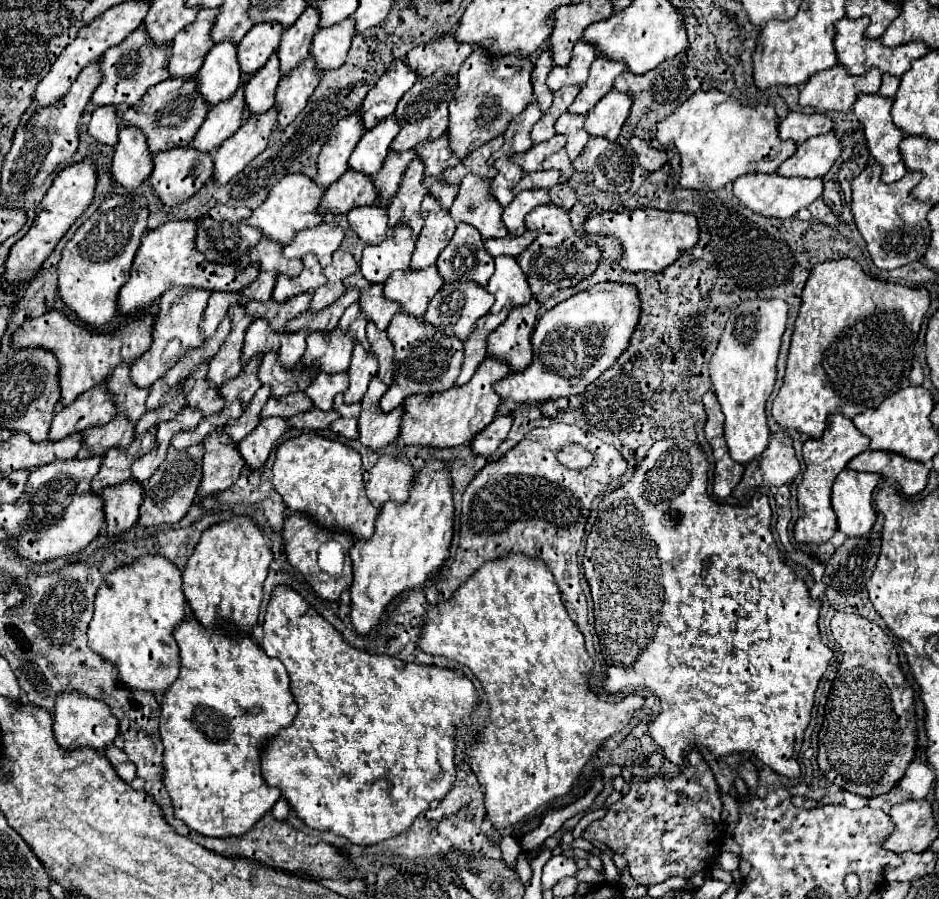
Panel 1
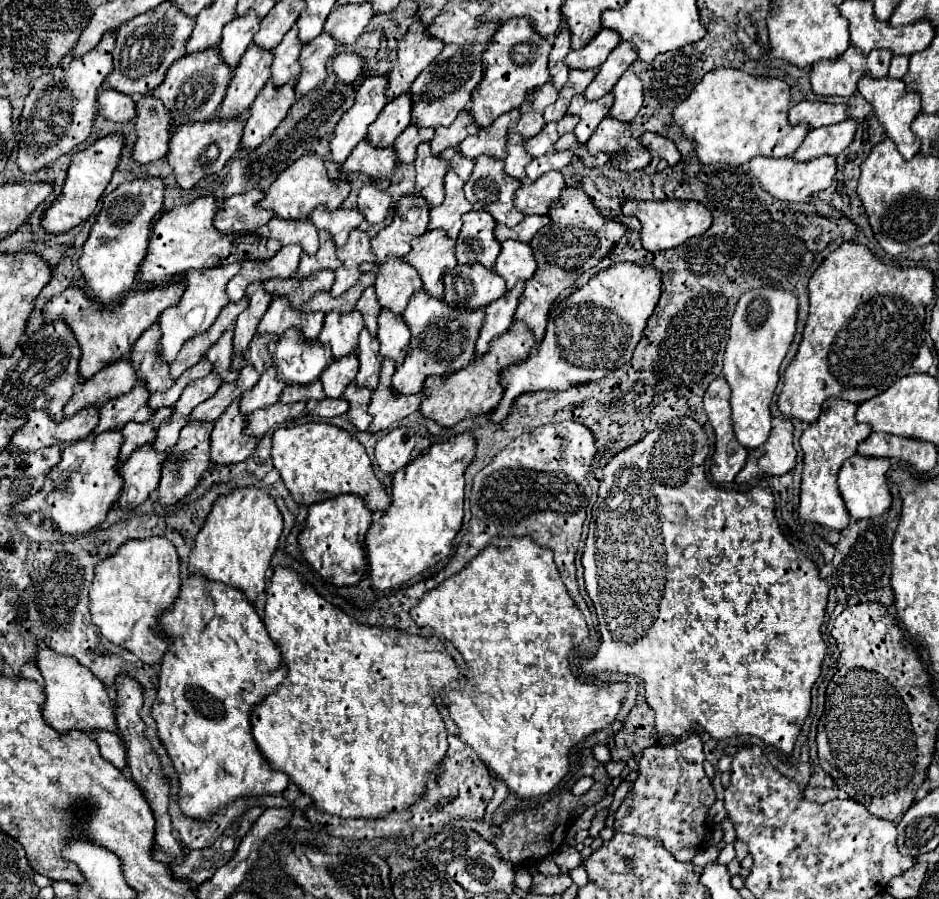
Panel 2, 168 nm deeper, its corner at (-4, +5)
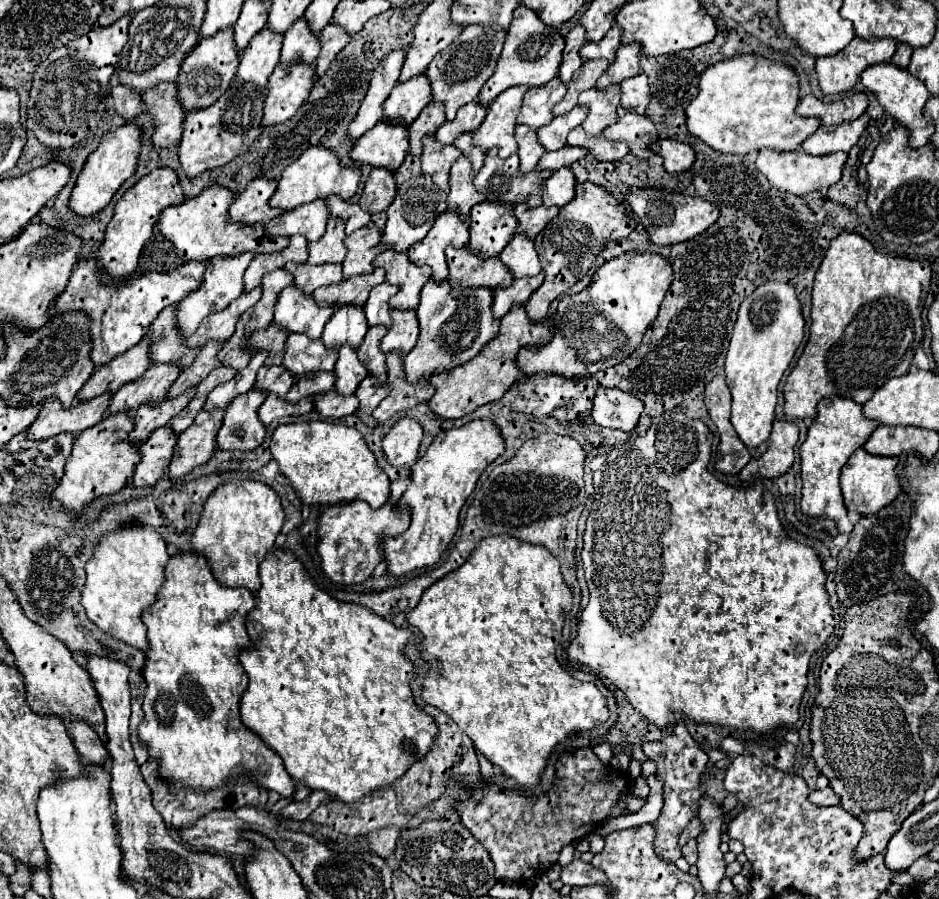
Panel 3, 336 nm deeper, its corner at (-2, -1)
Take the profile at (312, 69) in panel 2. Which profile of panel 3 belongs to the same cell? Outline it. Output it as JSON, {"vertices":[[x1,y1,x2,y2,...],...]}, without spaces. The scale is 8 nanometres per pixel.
{"vertices":[[330,22,322,32,320,32,320,46,322,46,322,52,316,60,316,70,318,70,318,76,322,76,330,64,338,58,338,54,344,50,344,46,352,40,350,34,344,32,342,26]]}

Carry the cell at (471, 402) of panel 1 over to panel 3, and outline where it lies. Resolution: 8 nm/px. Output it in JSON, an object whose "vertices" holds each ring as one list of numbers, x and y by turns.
{"vertices":[[524,306,510,308,510,314,506,314,500,320,500,332,494,340,490,340,474,360,468,360,466,364,454,368,454,372,442,372,430,376,430,384,436,388,436,394,430,398,428,406,432,412,436,412,440,418,464,418,466,414,474,412,478,406,484,406,488,402,500,400,504,392,518,380,520,370,516,366,516,354,522,346,542,346,550,340,552,330,546,322,532,322,524,310]]}

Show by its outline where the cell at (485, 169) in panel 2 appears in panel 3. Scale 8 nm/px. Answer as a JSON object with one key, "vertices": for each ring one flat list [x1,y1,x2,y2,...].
{"vertices":[[492,150,488,152,486,156,486,162,482,166,482,170,476,174,476,188,486,194,486,200,494,202,494,200,500,200,500,202,512,202,512,204,518,204,518,202,528,202,528,206,540,206,542,204,542,186,544,182,552,176,550,170,530,170,530,172,522,172,520,170,520,162,518,162,518,154,514,152,510,158,502,160,498,156,498,150]]}

